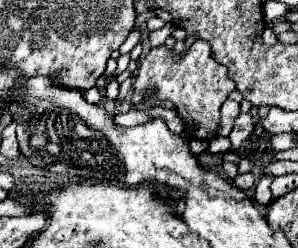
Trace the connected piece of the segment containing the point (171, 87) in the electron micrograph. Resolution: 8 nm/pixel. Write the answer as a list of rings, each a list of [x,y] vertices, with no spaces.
[[[196,40],[194,46],[186,52],[186,56],[176,62],[176,52],[172,52],[166,46],[152,48],[150,54],[140,62],[134,90],[144,92],[150,86],[156,86],[156,98],[154,100],[172,100],[176,106],[176,112],[186,122],[186,136],[198,138],[198,140],[212,140],[216,136],[216,130],[220,126],[220,106],[226,102],[228,94],[236,90],[236,84],[230,80],[228,70],[222,68],[212,56],[210,56],[210,44],[204,40]]]

